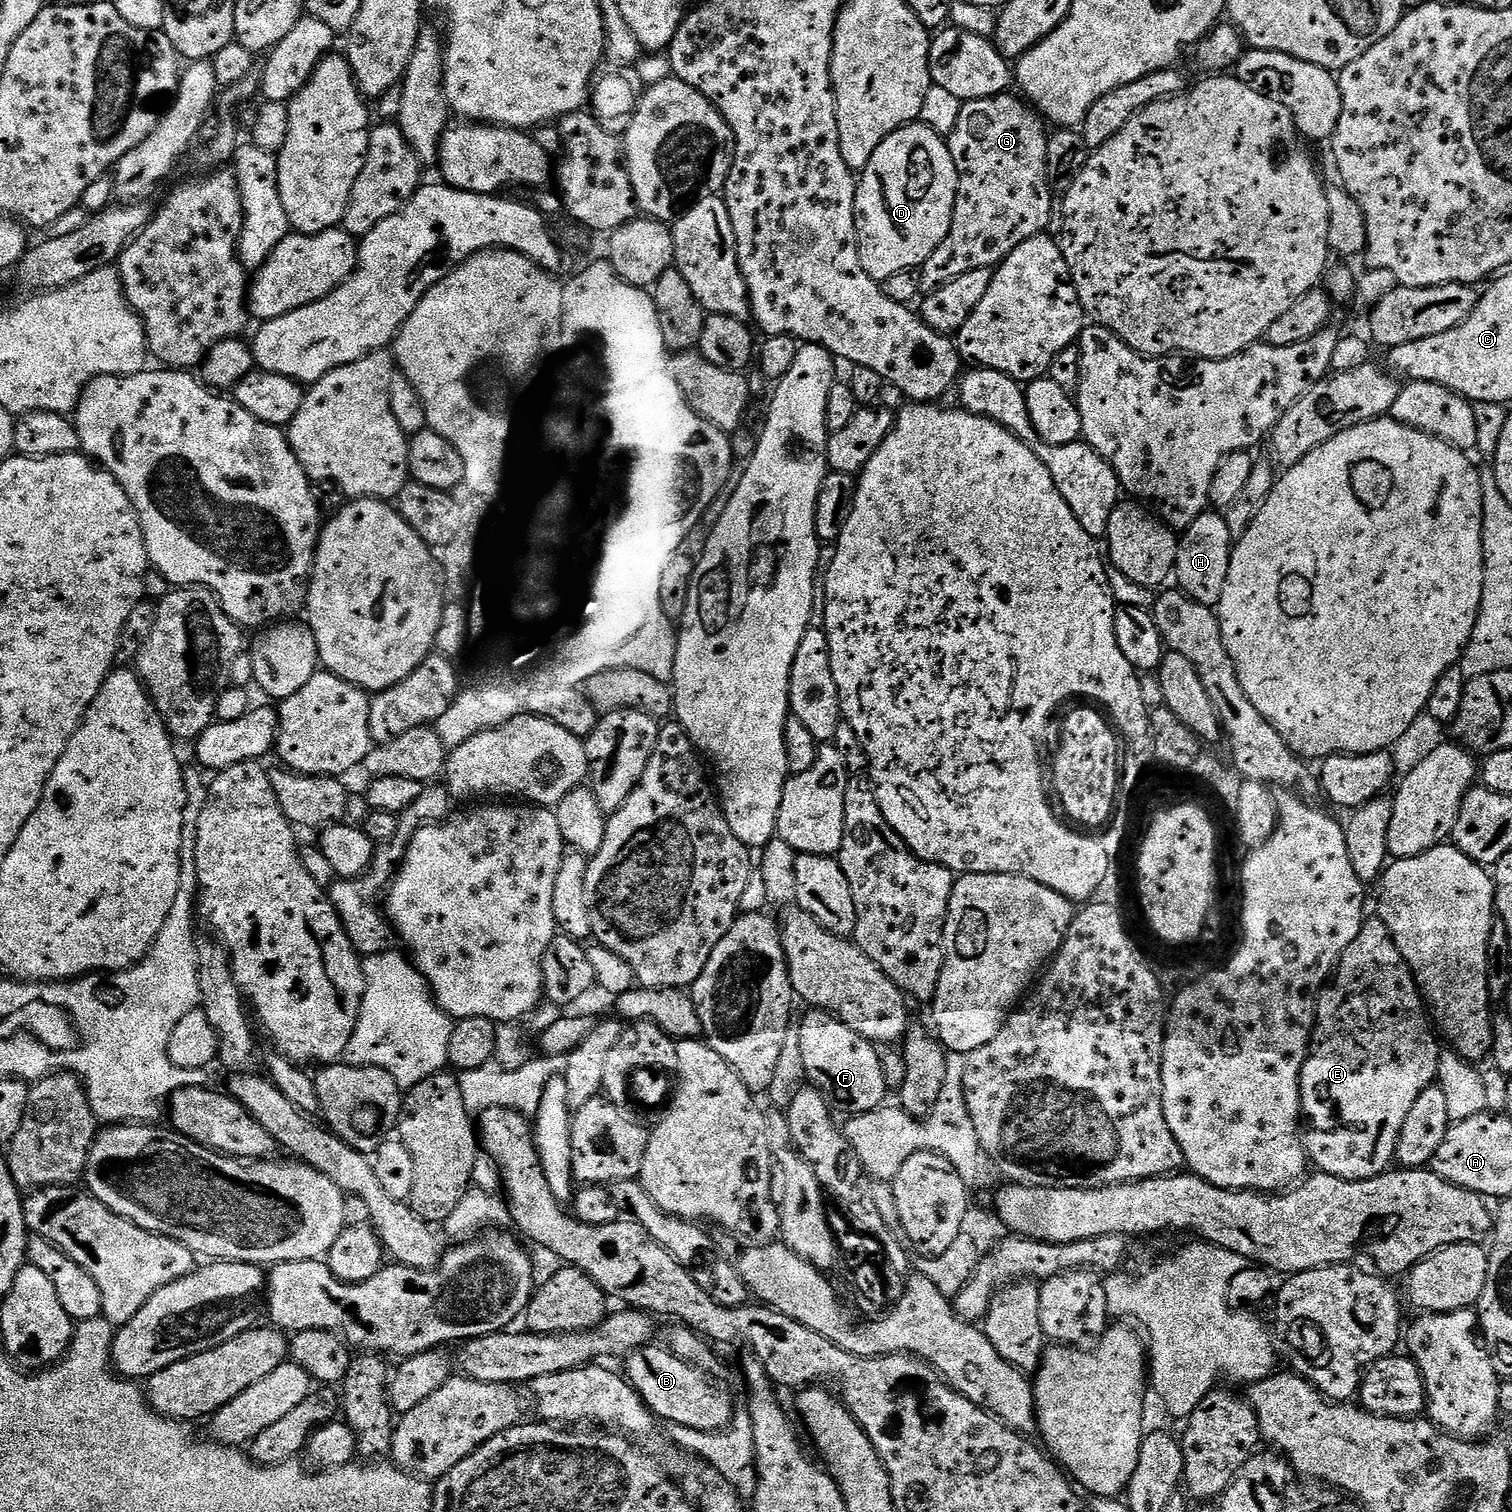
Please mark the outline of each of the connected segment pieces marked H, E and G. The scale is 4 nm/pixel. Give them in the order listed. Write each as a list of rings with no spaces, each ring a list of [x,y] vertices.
[[[1205,510],[1200,516],[1190,522],[1190,526],[1179,533],[1174,561],[1174,580],[1177,580],[1179,591],[1186,593],[1200,604],[1215,605],[1222,594],[1222,586],[1226,584],[1228,557],[1232,552],[1234,538],[1230,534],[1227,519],[1219,511]]]
[[[1378,918],[1365,919],[1356,937],[1344,947],[1343,952],[1339,953],[1336,962],[1336,973],[1333,974],[1332,981],[1321,992],[1319,989],[1314,1000],[1312,1039],[1308,1046],[1308,1057],[1304,1060],[1300,1071],[1300,1110],[1303,1123],[1306,1125],[1302,1132],[1302,1143],[1309,1161],[1319,1171],[1343,1180],[1365,1180],[1389,1171],[1396,1154],[1396,1143],[1398,1134],[1402,1130],[1402,1122],[1406,1122],[1406,1114],[1410,1114],[1410,1106],[1414,1106],[1414,1098],[1418,1098],[1418,1094],[1422,1094],[1422,1090],[1429,1088],[1436,1080],[1442,1044],[1434,1031],[1434,1024],[1430,1019],[1424,997],[1420,994],[1416,977],[1408,969],[1408,963],[1402,958],[1398,946],[1392,941],[1390,930]]]
[[[1012,95],[966,100],[960,105],[958,120],[946,137],[956,167],[956,201],[946,238],[919,269],[920,287],[925,293],[953,280],[958,274],[966,274],[979,268],[995,269],[1014,246],[1018,246],[1026,238],[1041,235],[1047,229],[1044,227],[1052,220],[1052,188],[1048,185],[1050,132],[1035,108],[1025,103],[1019,95]]]

